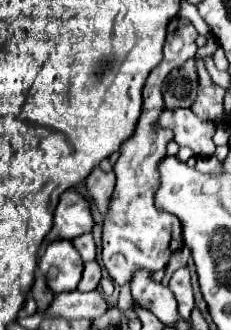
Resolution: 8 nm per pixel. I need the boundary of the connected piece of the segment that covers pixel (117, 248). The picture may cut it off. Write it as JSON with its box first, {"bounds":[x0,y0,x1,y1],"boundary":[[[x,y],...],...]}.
{"bounds":[102,18,196,286],"boundary":[[[174,18],[168,24],[166,34],[166,46],[164,46],[164,60],[160,66],[156,66],[146,84],[144,84],[144,104],[142,114],[138,118],[134,134],[122,144],[120,158],[114,164],[116,172],[116,188],[108,204],[108,214],[104,218],[102,228],[102,260],[104,266],[114,280],[114,284],[124,286],[132,278],[134,270],[148,268],[148,270],[160,270],[168,264],[171,254],[183,246],[182,225],[180,220],[164,210],[158,210],[154,204],[156,188],[160,186],[158,178],[158,162],[166,156],[166,144],[174,138],[172,130],[154,130],[156,118],[164,110],[162,100],[162,82],[164,78],[176,68],[182,66],[188,58],[196,56],[196,28],[186,18]]]}

